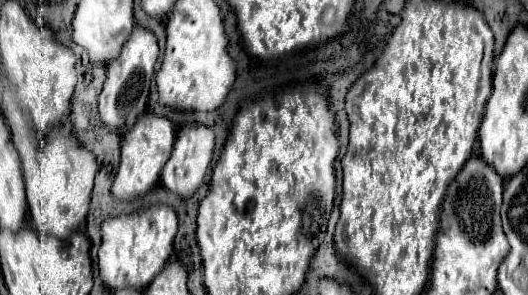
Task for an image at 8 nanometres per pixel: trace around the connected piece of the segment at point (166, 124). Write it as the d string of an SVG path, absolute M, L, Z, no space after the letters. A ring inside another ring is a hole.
M151 110L141 114L141 118L137 118L137 126L133 126L133 130L127 130L121 136L121 164L117 168L115 182L111 188L113 196L121 200L133 200L135 196L141 196L147 190L151 190L159 180L165 162L169 160L173 142L175 142L175 128L169 118L153 114Z

